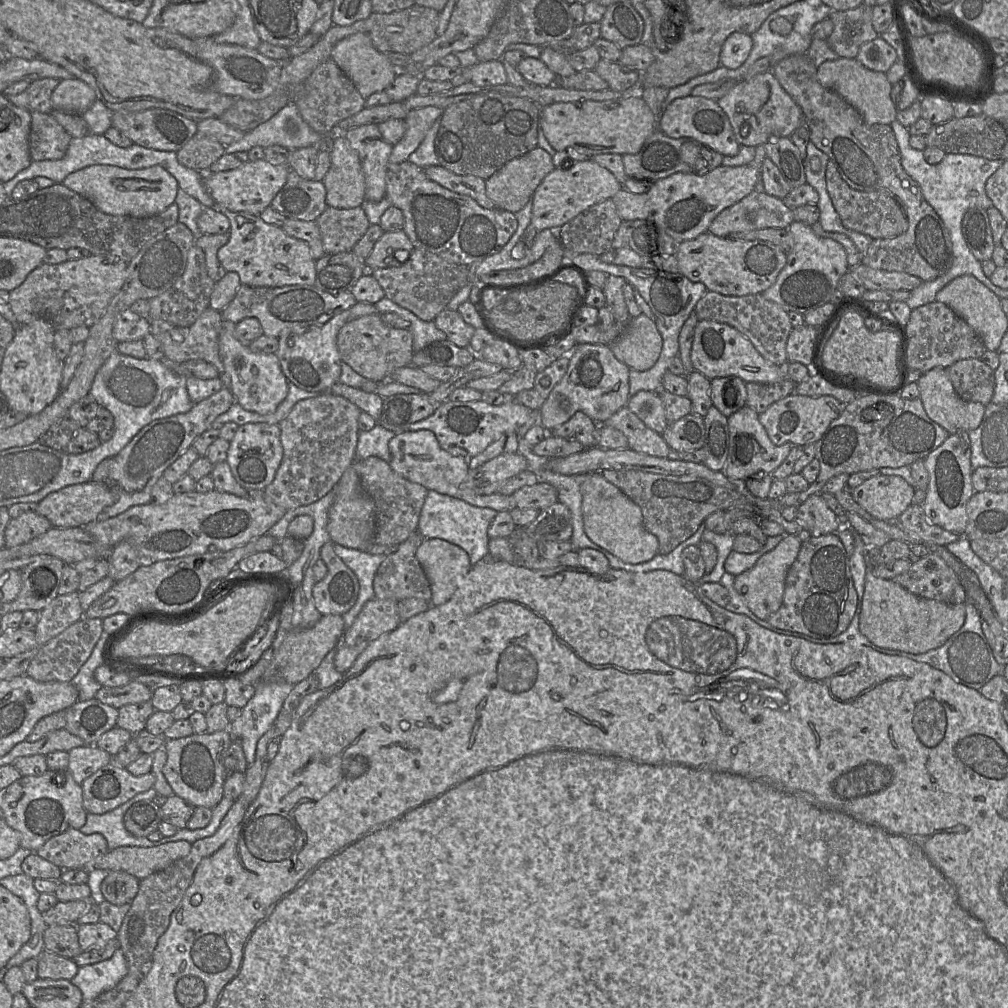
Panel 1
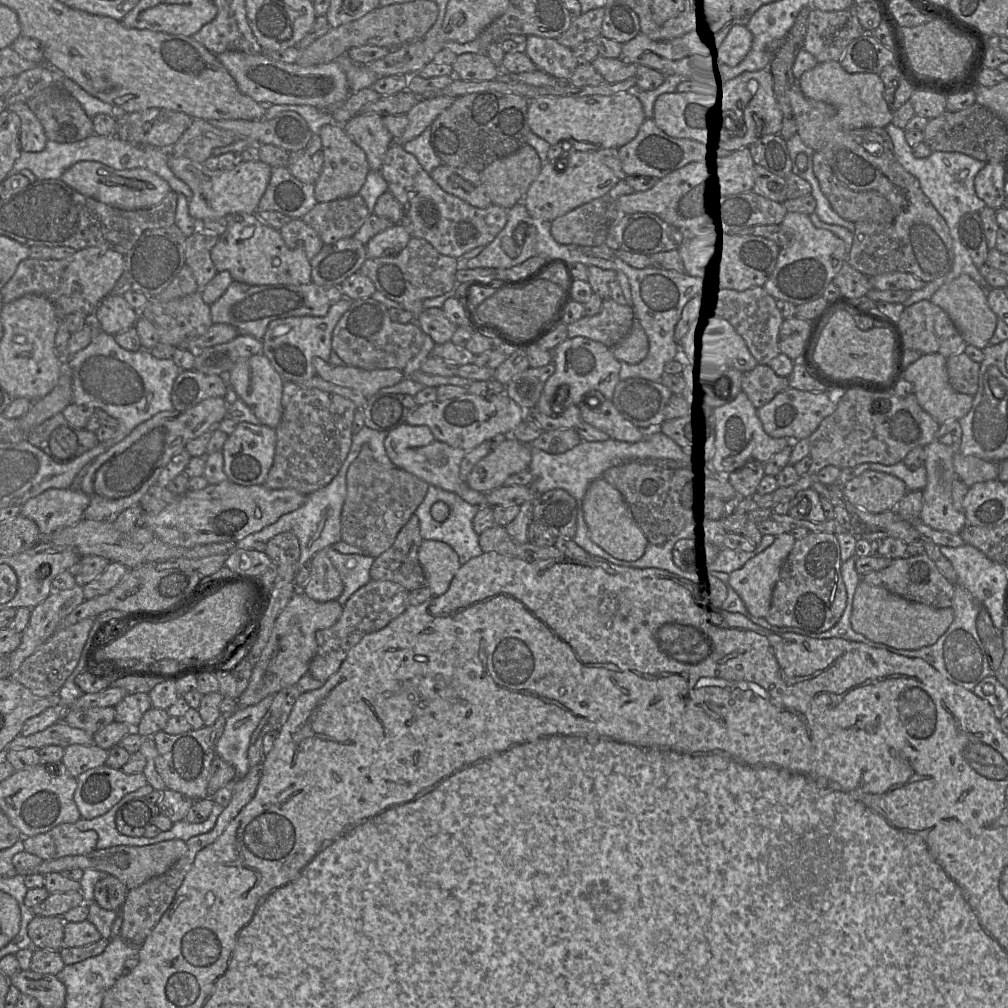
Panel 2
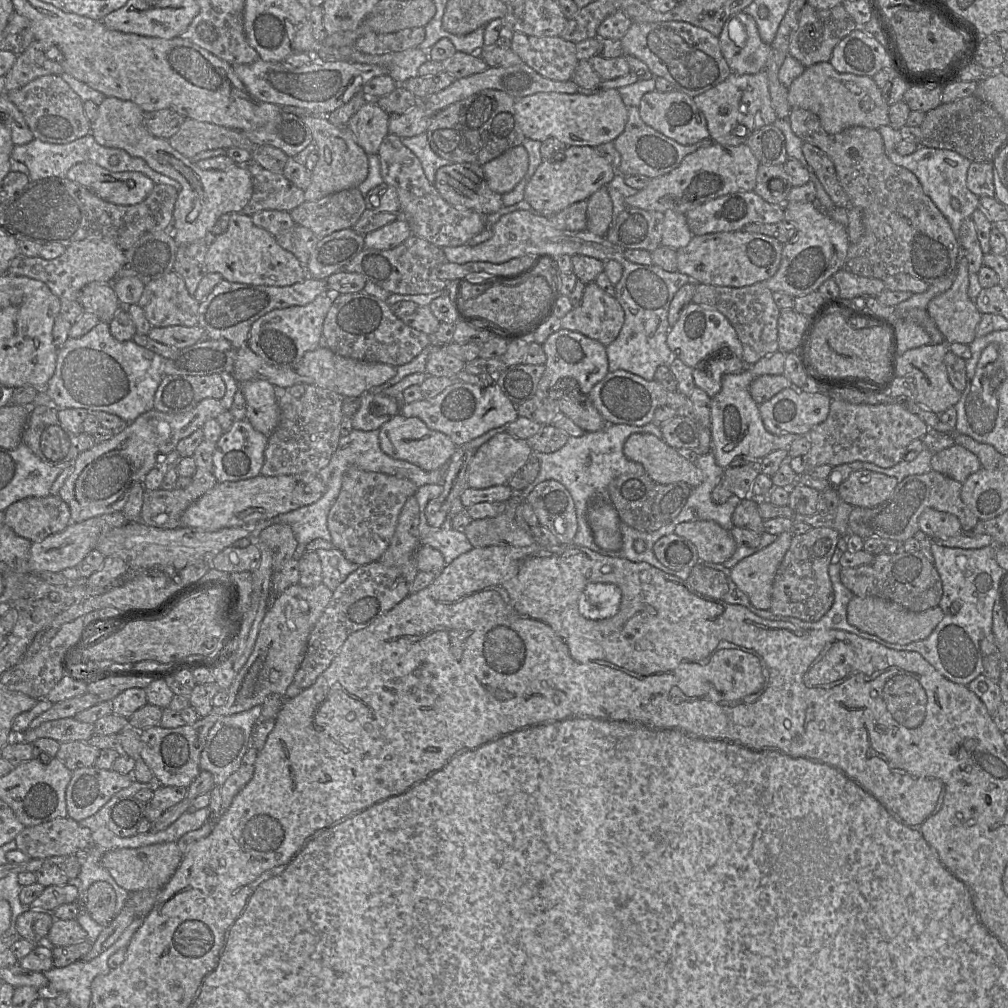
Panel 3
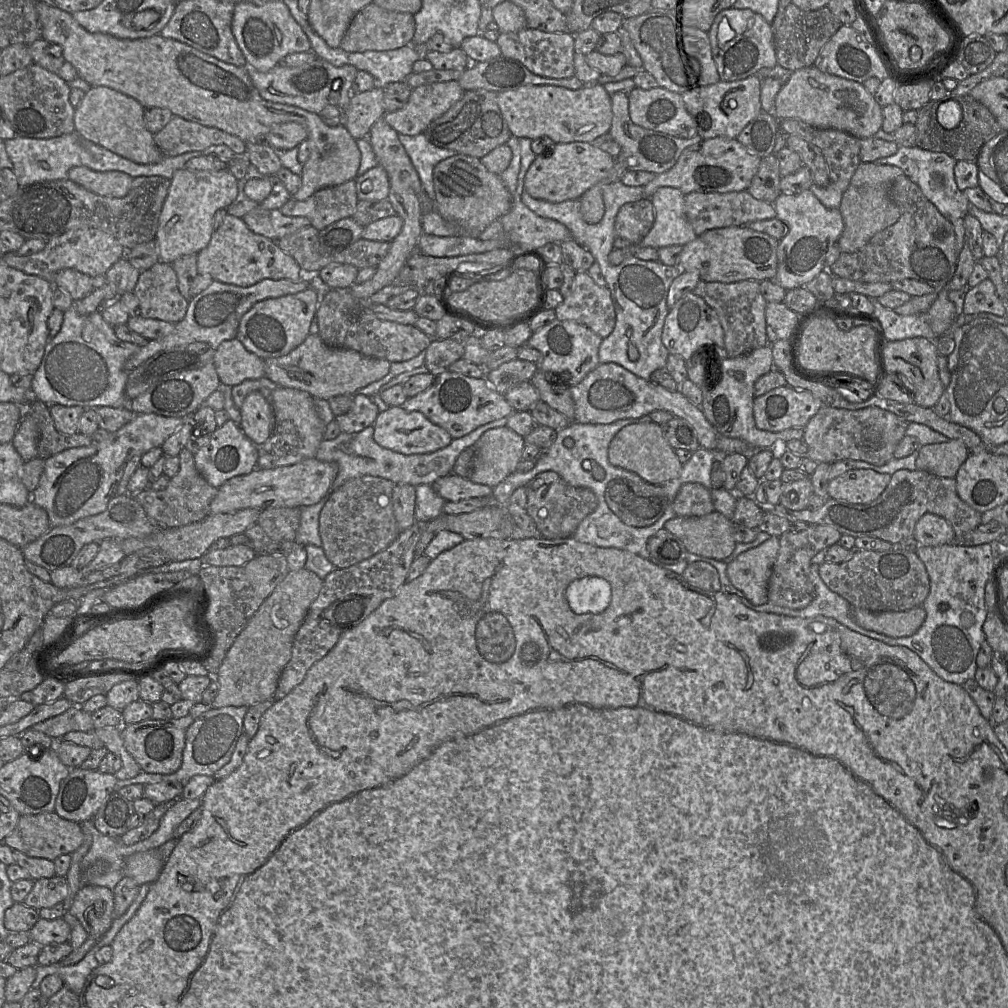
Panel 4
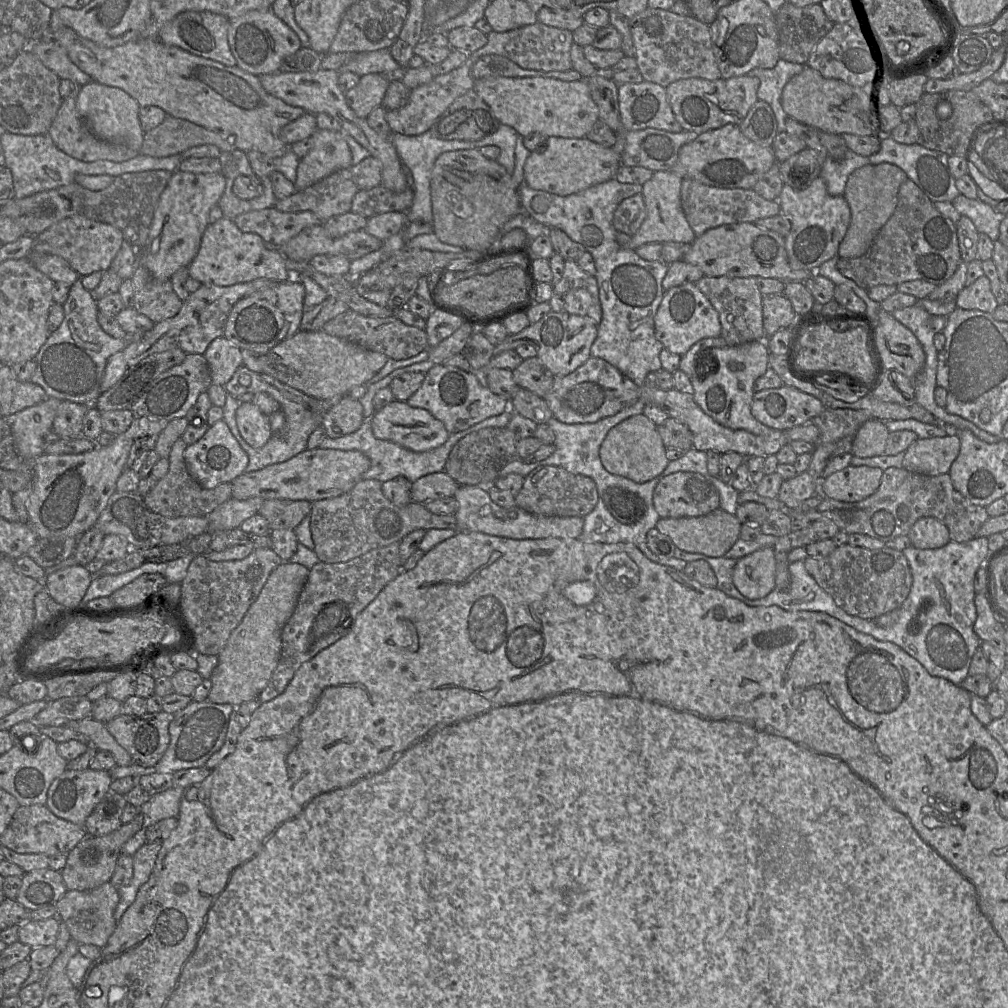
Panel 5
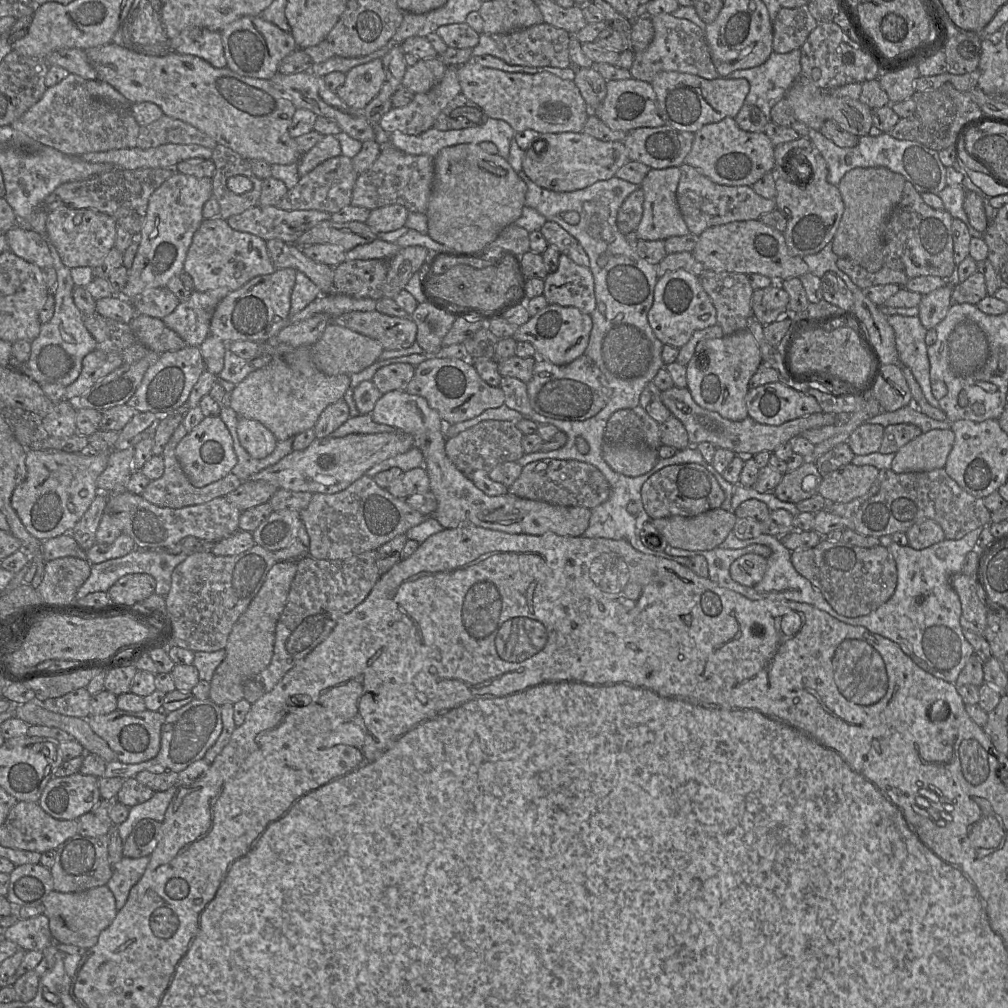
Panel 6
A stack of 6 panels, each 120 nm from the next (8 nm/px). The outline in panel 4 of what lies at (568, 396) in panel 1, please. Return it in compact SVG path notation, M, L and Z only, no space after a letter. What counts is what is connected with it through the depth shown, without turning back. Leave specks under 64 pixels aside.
M554 320L533 332L526 342L542 354L540 362L535 363L544 374L558 375L563 384L574 386L600 363L598 352L602 338L584 325L570 320Z

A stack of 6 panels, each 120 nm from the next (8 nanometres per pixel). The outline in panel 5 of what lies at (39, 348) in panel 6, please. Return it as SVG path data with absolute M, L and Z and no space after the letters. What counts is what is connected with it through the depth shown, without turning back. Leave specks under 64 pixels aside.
M81 279L70 286L68 295L62 304L64 319L55 331L50 332L35 356L36 369L30 381L41 386L47 397L93 407L102 393L101 382L108 359L123 350L128 342L113 338L101 328L97 300L83 287Z

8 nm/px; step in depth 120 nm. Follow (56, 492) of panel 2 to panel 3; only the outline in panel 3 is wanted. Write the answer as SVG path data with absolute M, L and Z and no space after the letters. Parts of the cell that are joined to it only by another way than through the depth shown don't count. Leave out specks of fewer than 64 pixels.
M59 496L28 497L4 510L4 524L33 542L63 531L71 524L69 506Z

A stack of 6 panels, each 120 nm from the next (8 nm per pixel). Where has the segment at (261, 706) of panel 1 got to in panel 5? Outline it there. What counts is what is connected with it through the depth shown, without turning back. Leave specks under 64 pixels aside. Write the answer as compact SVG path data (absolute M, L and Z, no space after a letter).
M209 700L192 701L184 709L173 713L173 720L169 724L169 745L161 759L153 766L145 767L135 763L129 766L115 766L109 770L114 779L124 777L140 778L153 773L174 773L182 769L205 766L207 760L224 744L229 718L234 711L231 704L217 704Z

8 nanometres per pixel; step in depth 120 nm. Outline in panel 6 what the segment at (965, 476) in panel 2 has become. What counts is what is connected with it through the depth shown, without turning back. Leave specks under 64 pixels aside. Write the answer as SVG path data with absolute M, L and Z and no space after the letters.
M935 429L922 433L895 453L891 470L895 473L906 473L944 468L954 439L951 429Z

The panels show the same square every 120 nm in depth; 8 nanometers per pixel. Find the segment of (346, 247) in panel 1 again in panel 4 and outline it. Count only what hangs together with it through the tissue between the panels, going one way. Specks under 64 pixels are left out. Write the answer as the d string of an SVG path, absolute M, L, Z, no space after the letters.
M349 180L340 185L322 188L303 201L291 198L280 208L280 212L286 216L305 217L311 226L321 231L338 220L352 217L358 201L355 180Z

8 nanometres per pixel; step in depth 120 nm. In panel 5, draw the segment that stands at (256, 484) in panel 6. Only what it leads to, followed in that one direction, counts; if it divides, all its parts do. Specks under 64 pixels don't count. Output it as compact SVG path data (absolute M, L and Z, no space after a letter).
M260 497L245 500L231 498L225 501L207 515L208 528L206 533L239 528L244 520L259 513L264 501Z

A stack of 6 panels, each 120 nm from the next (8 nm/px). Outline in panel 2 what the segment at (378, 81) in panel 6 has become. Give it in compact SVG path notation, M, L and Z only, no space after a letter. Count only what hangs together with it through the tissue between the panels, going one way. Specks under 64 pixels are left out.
M357 114L343 126L345 133L366 154L371 170L380 171L385 154L394 142L379 114Z

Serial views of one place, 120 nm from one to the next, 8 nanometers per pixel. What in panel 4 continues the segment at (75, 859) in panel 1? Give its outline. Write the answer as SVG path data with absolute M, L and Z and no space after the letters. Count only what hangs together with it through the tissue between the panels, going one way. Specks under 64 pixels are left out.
M55 811L20 815L15 828L4 838L11 849L29 857L55 860L62 854L72 854L83 842L80 824L60 817Z

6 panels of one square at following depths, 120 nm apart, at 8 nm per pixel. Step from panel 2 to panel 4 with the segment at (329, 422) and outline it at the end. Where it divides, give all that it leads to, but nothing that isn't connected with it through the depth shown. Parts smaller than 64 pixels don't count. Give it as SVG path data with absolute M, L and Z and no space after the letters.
M277 387L272 392L270 404L275 416L275 426L267 441L258 446L256 468L272 469L315 457L324 440L326 424L318 416L311 394L299 389Z

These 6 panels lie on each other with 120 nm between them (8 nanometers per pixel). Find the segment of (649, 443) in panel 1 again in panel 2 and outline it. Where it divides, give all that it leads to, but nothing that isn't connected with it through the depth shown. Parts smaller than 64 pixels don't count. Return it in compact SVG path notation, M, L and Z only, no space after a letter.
M595 391L588 393L588 396L596 398L599 405L595 408L591 408L586 402L577 405L583 422L592 425L617 441L636 443L644 439L645 432L625 419L611 400L606 400L603 395Z

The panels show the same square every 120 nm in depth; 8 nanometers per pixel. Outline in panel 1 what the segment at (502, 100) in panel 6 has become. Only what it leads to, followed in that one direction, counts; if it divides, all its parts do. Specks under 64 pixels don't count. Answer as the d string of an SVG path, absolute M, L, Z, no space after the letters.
M640 91L622 92L622 94L623 97L619 99L559 102L546 105L540 109L539 126L555 151L573 147L589 157L605 153L636 154L645 140L657 129L656 116L642 99Z

